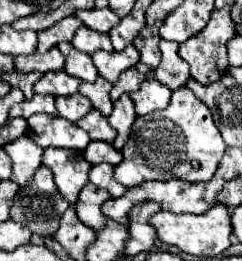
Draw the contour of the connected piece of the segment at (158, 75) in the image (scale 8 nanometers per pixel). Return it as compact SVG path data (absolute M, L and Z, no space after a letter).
M160 40L160 50L162 50L162 60L158 68L150 72L150 80L158 80L170 90L178 90L180 86L186 84L190 78L190 68L188 64L178 56L178 42L168 42Z

